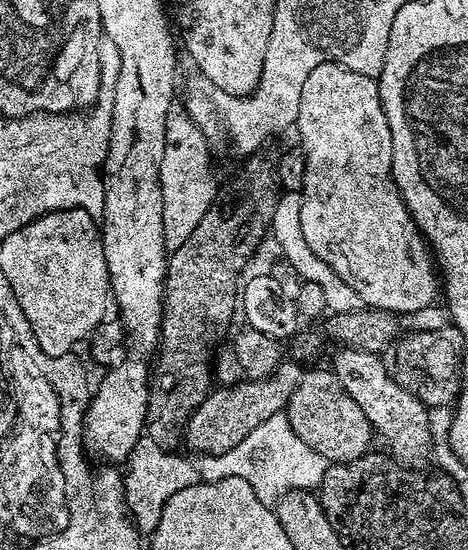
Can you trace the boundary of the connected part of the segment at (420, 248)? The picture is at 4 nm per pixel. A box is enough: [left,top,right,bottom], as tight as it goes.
[295,64,439,314]

